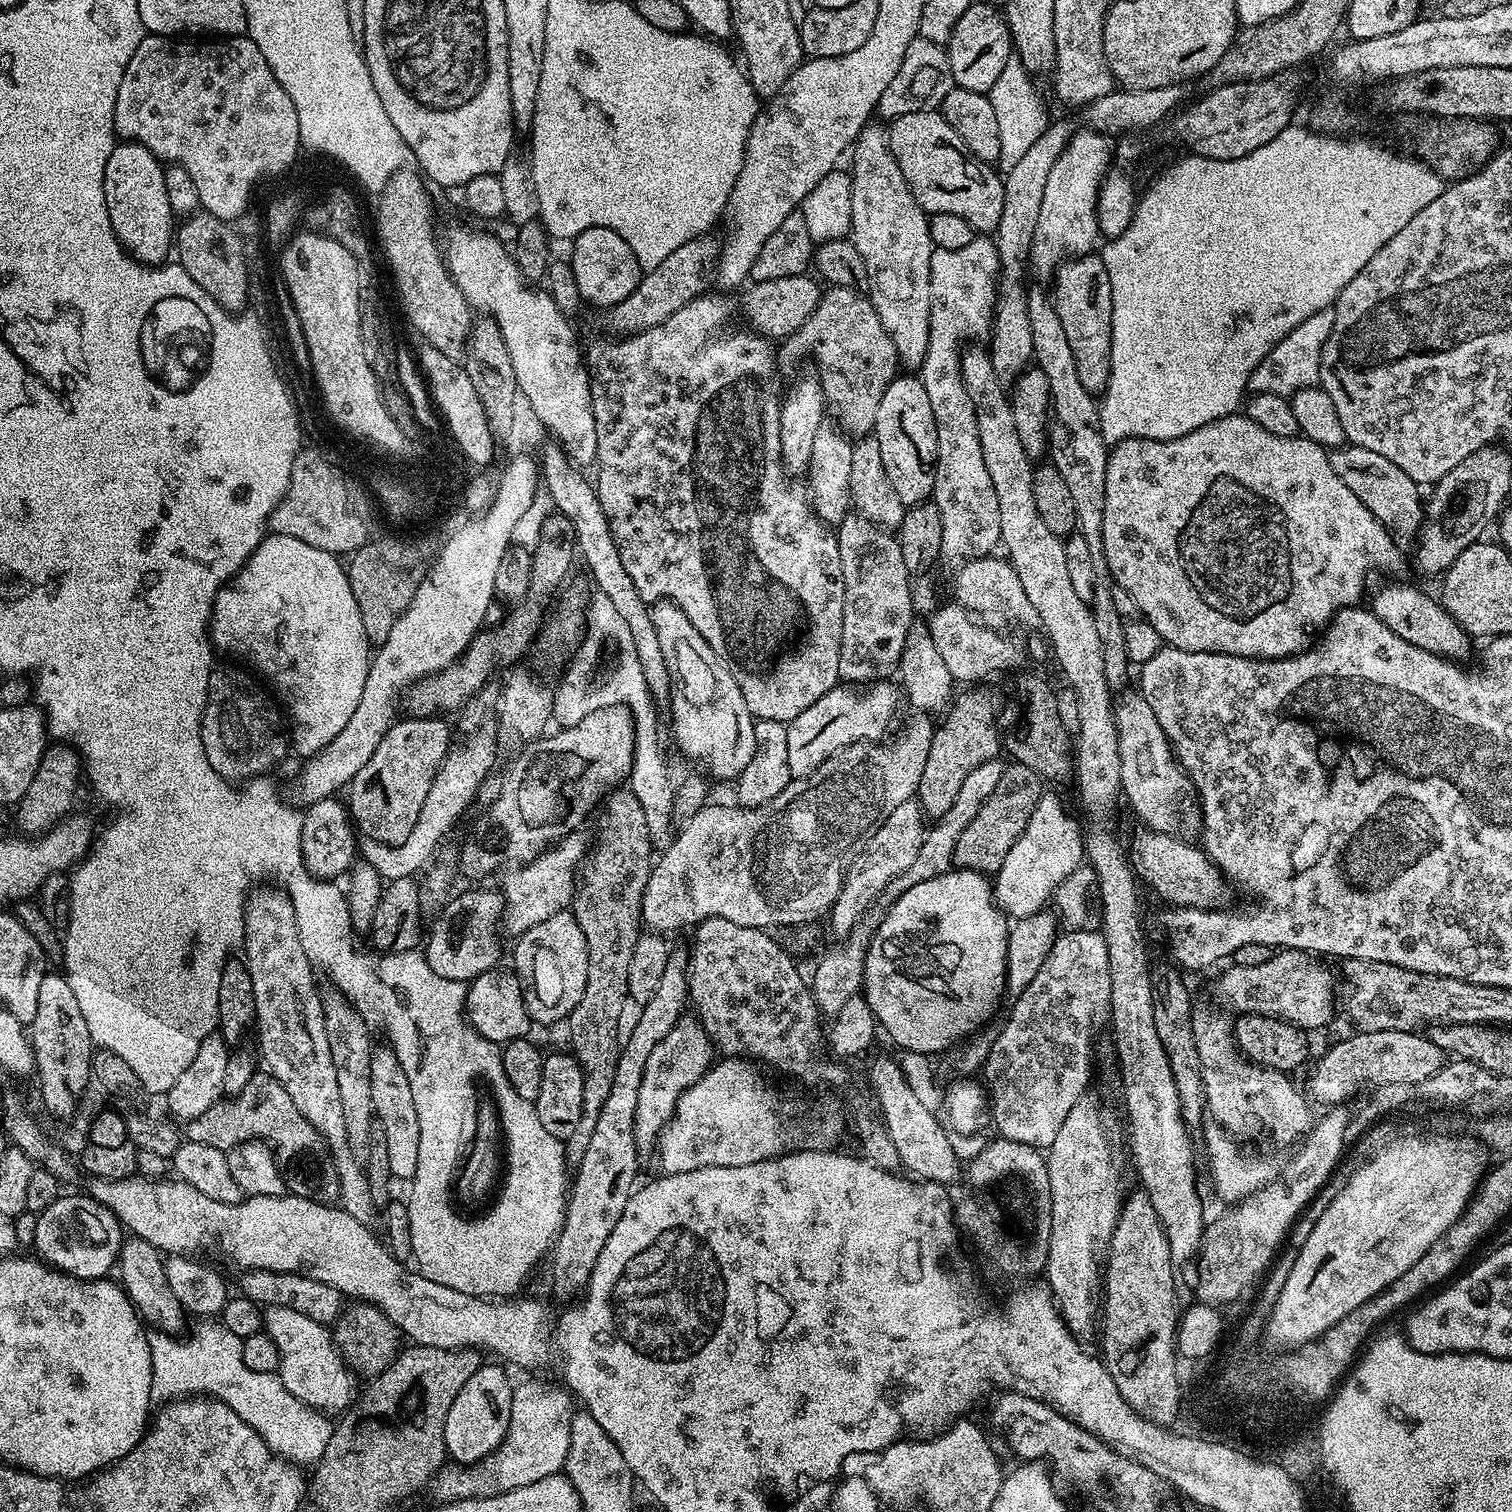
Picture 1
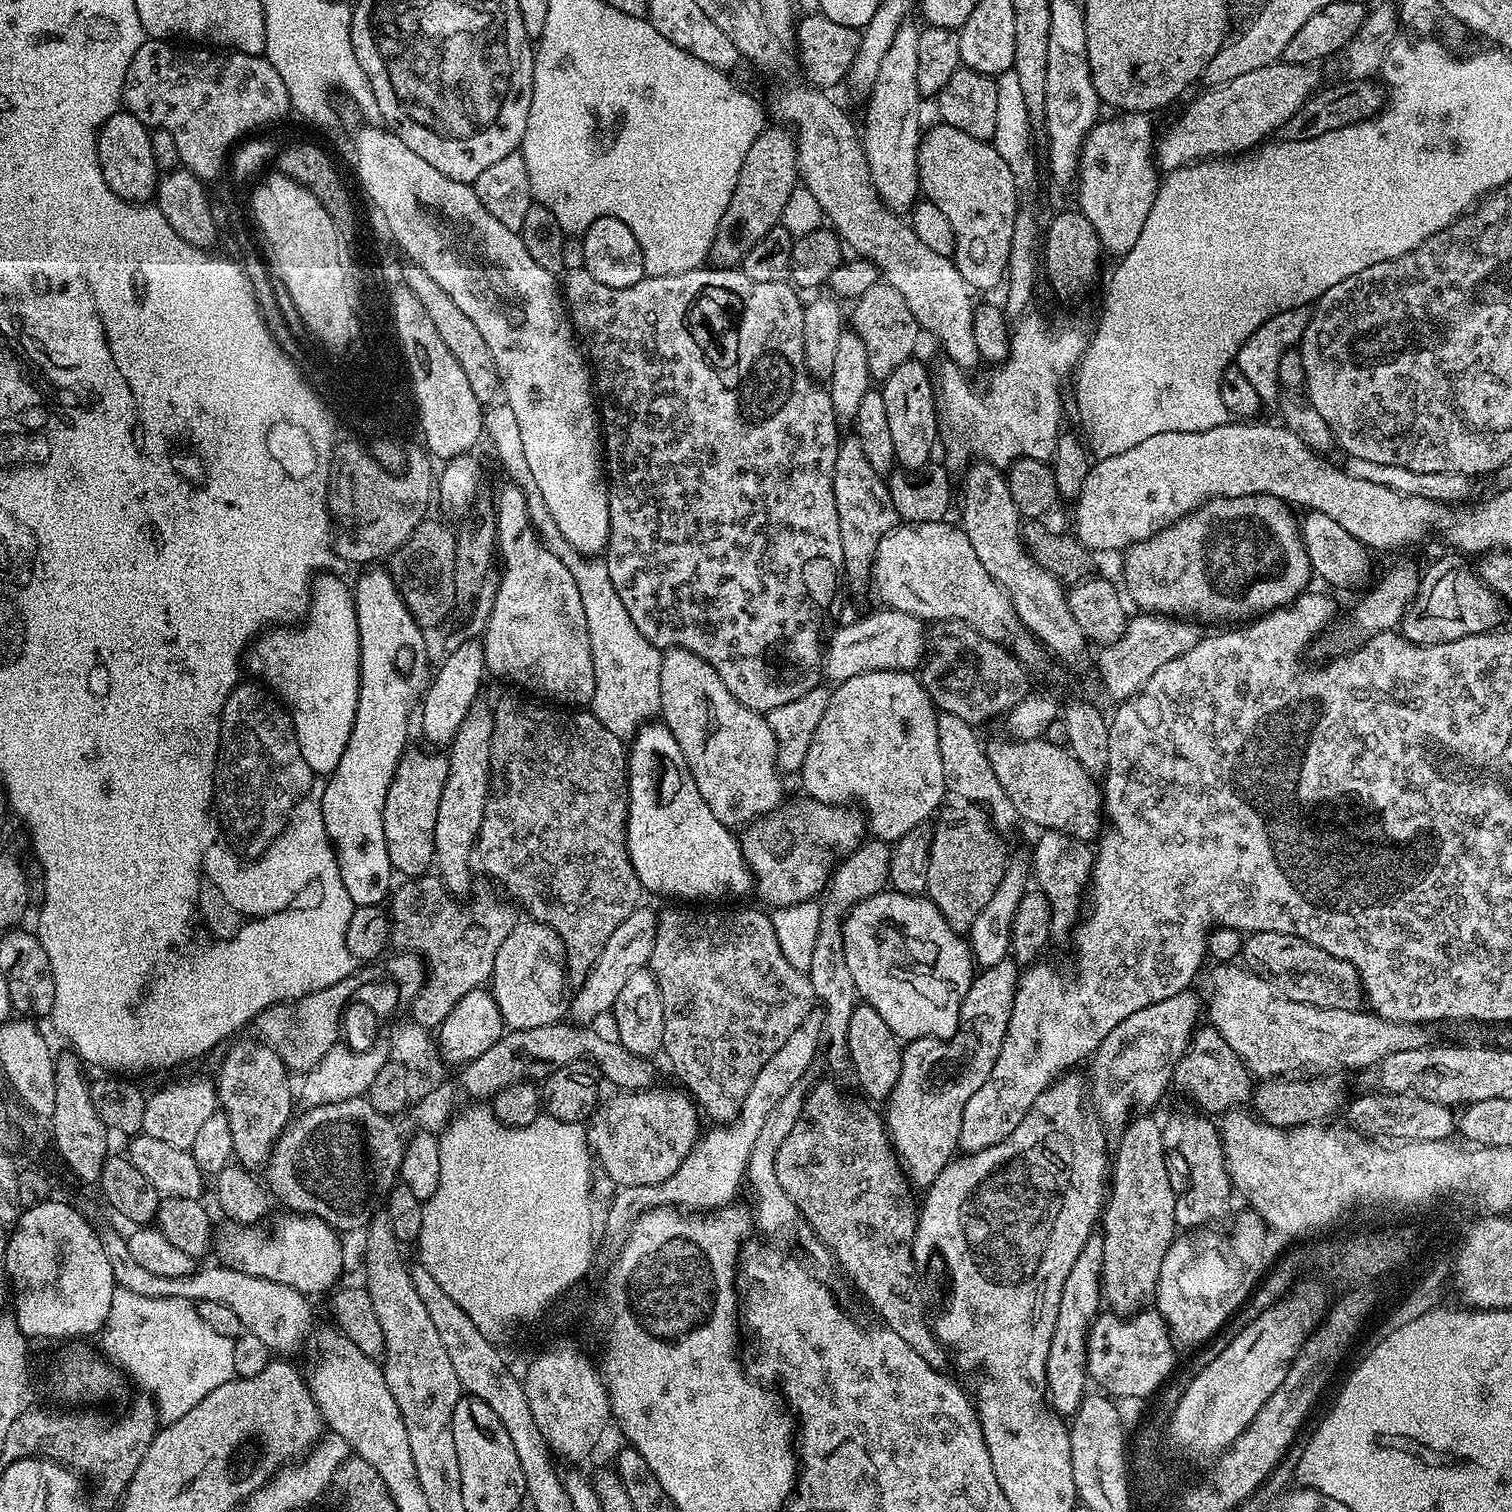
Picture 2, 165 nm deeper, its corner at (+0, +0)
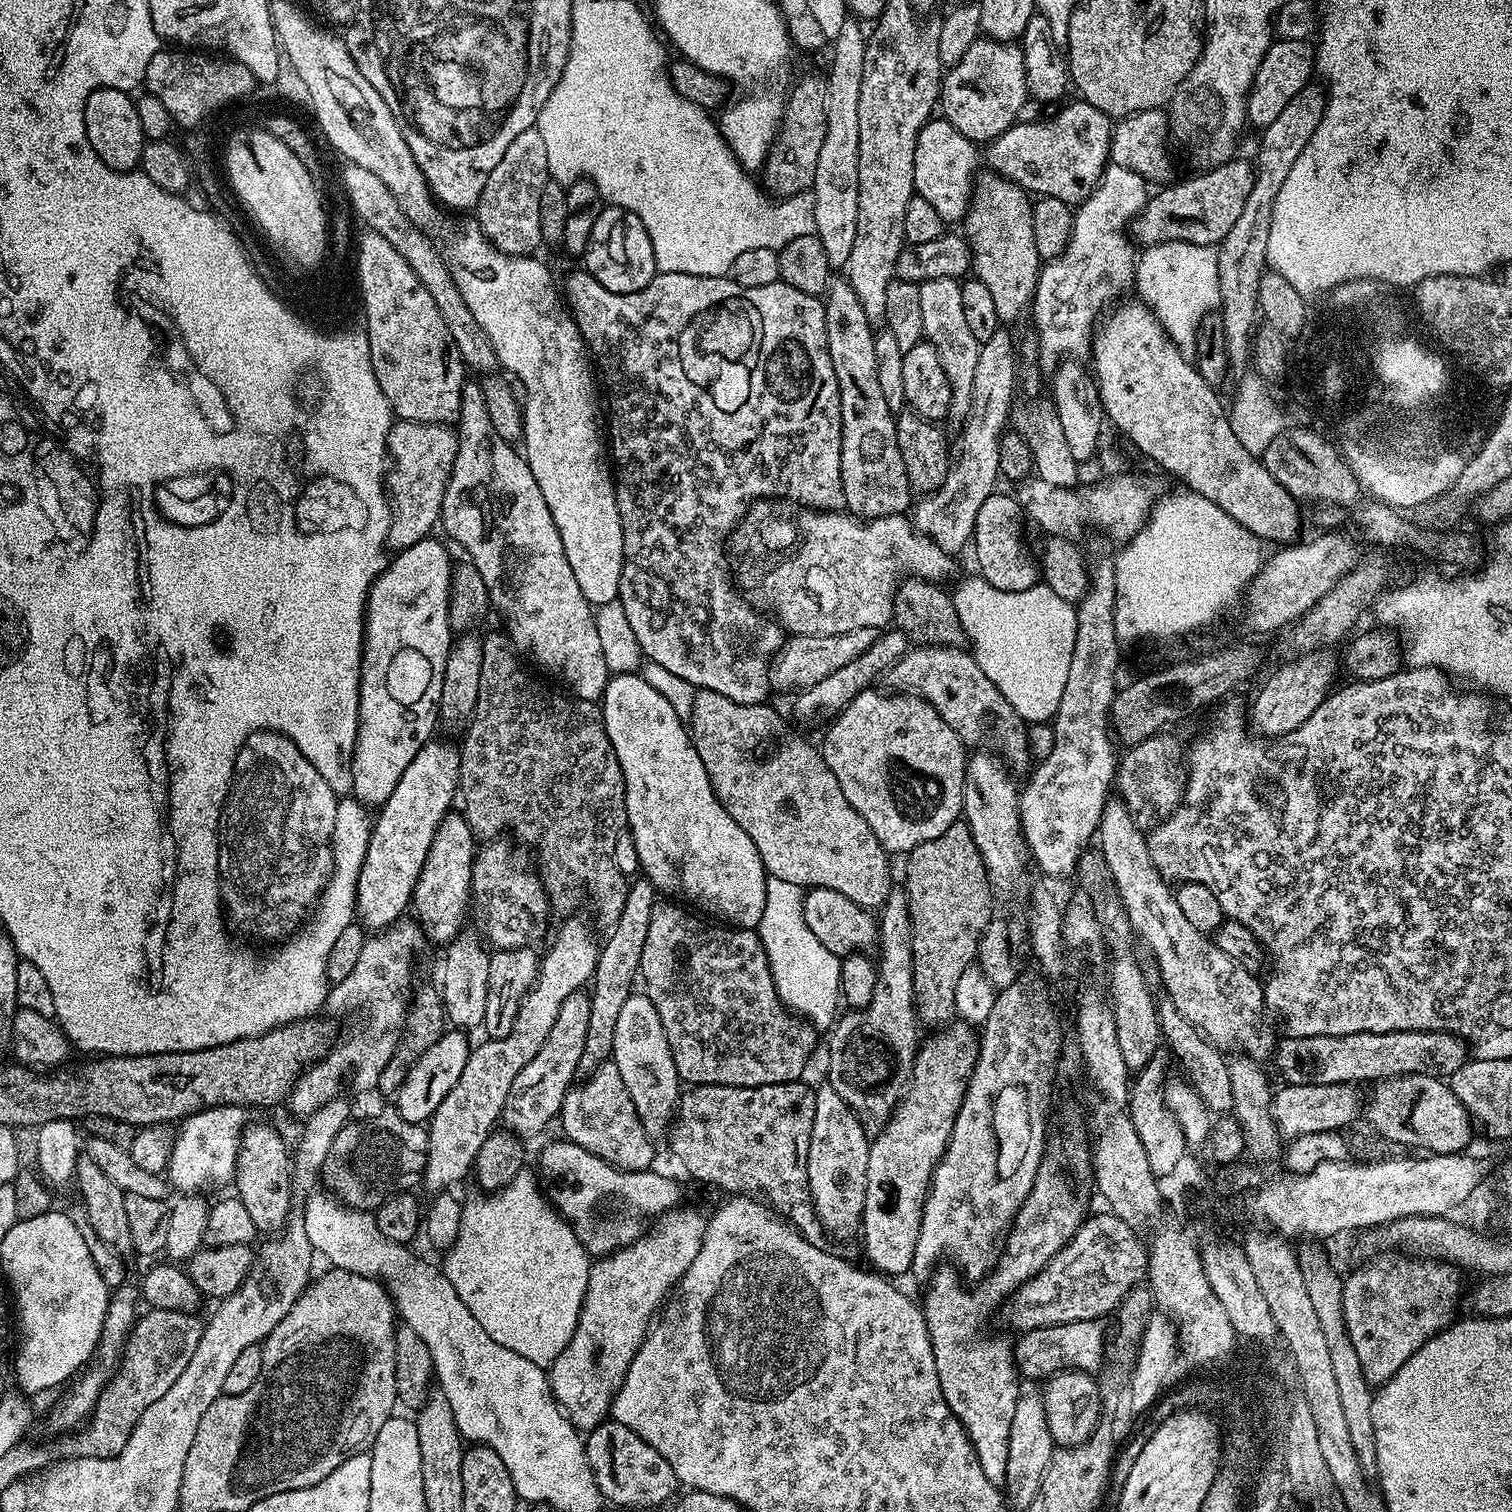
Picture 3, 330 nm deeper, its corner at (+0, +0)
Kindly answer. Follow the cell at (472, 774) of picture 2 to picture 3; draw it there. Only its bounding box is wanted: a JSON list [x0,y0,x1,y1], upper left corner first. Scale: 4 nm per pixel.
[441,926,491,1030]

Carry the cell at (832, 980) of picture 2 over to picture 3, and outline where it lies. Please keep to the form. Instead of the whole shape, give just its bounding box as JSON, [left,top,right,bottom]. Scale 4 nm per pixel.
[802,1083,870,1240]

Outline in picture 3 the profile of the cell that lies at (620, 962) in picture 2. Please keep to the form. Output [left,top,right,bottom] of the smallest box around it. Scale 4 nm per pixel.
[502,990,591,1138]

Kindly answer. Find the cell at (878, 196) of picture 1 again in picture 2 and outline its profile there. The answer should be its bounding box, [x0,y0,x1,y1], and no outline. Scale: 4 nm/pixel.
[862,22,922,210]

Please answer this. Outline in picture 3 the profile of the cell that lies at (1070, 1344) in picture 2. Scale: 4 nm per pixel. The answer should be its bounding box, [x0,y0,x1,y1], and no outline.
[1002,1395,1054,1510]

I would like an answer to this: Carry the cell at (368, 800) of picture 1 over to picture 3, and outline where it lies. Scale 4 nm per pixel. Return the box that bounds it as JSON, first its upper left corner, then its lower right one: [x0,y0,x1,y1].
[411,811,478,944]

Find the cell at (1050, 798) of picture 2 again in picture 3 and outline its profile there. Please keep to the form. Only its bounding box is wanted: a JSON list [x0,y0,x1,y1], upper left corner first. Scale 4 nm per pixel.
[887,646,1030,769]

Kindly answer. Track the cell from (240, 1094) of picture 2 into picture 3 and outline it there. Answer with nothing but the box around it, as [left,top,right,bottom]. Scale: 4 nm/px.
[234,1122,292,1234]

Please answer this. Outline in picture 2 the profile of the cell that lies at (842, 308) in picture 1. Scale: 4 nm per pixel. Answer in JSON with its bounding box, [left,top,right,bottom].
[852,282,922,382]

